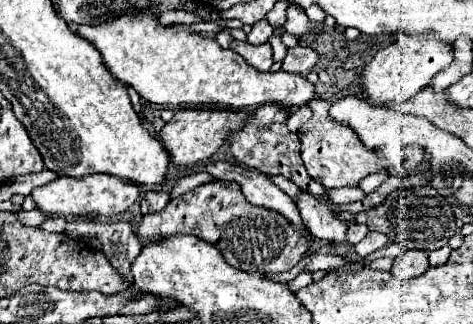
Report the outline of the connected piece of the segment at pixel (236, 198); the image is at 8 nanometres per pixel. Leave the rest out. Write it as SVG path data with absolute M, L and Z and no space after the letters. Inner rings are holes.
M209 182L203 186L197 186L189 192L185 192L179 198L173 198L161 212L155 214L143 214L139 228L137 228L137 236L143 242L159 242L163 238L171 238L171 236L179 236L179 234L191 234L197 236L205 242L211 242L219 248L219 252L223 254L223 258L239 268L245 270L249 274L281 274L291 270L307 252L309 248L309 238L303 238L297 234L297 230L277 212L269 210L269 208L259 208L253 206L245 200L241 186L237 182Z

